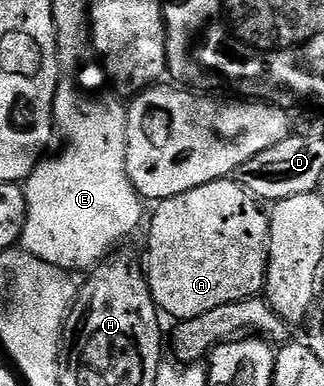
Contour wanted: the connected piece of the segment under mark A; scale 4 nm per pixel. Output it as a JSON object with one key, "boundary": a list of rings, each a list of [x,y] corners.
{"boundary":[[[225,178],[223,180],[215,180],[214,182],[206,182],[194,190],[186,190],[186,194],[178,194],[174,198],[161,200],[153,207],[156,208],[153,212],[151,209],[150,219],[146,224],[146,232],[148,228],[148,264],[146,260],[146,275],[148,285],[150,286],[150,294],[154,298],[157,309],[165,317],[173,316],[173,321],[176,322],[198,318],[210,310],[218,310],[218,306],[226,306],[230,302],[238,302],[239,300],[250,300],[259,297],[263,293],[264,276],[268,272],[269,213],[265,209],[263,212],[259,207],[263,208],[258,203],[256,197],[251,195],[243,184],[237,182],[235,179]]]}

